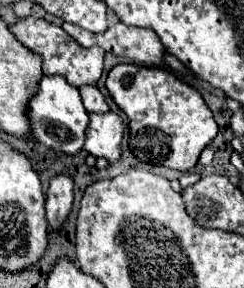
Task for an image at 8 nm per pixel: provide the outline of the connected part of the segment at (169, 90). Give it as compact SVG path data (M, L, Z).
M121 63L109 71L105 85L113 101L129 117L129 147L143 163L191 171L203 147L217 135L217 123L203 97L163 67Z

